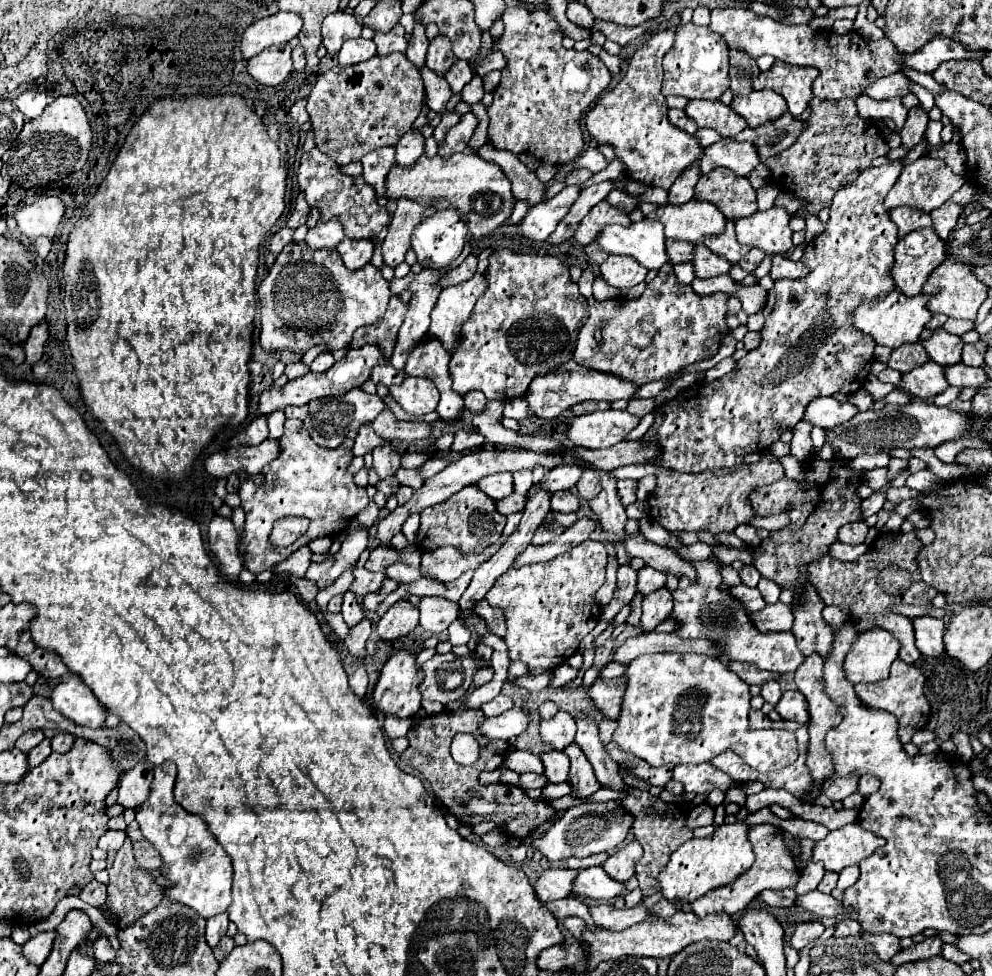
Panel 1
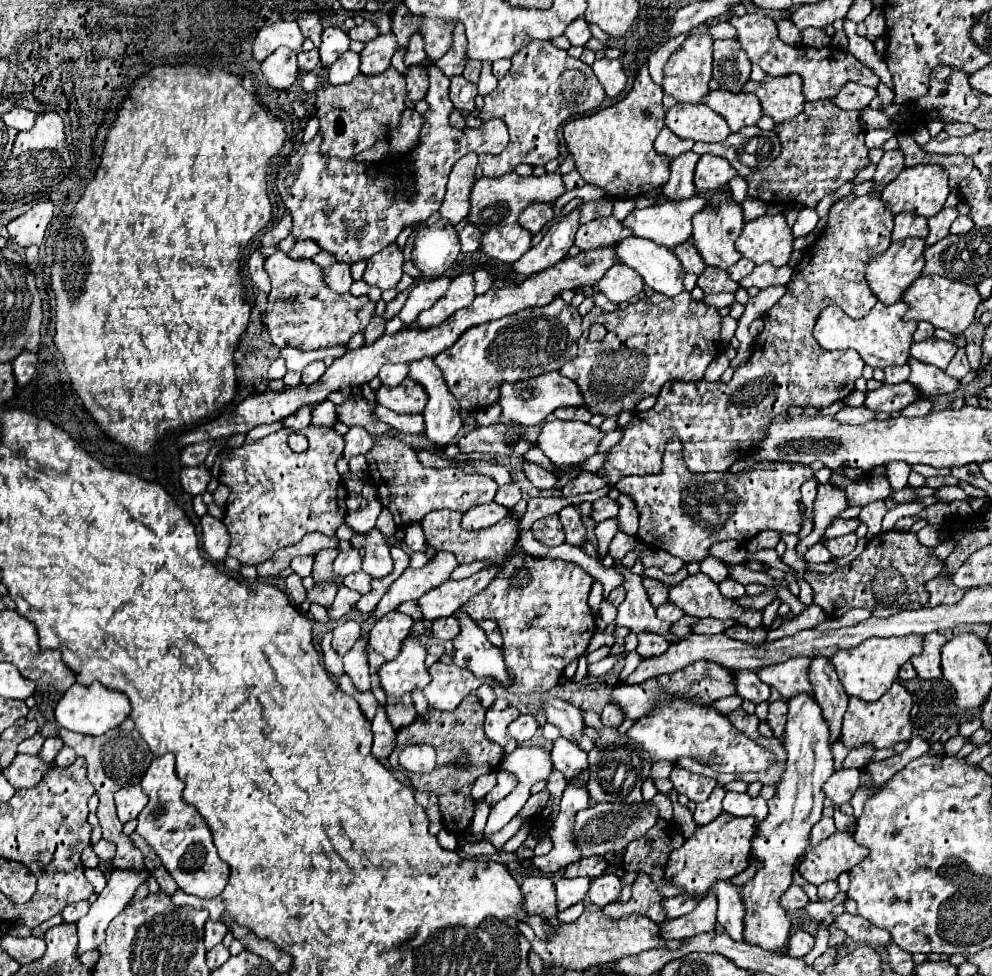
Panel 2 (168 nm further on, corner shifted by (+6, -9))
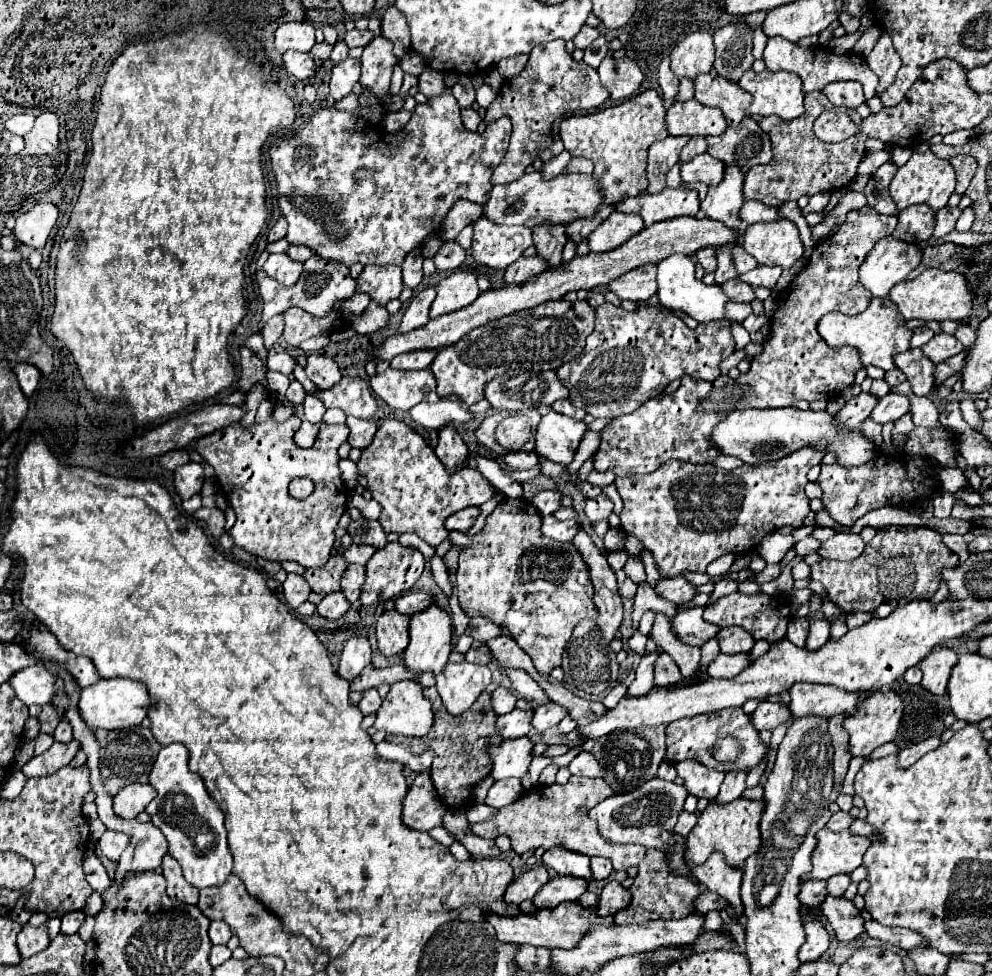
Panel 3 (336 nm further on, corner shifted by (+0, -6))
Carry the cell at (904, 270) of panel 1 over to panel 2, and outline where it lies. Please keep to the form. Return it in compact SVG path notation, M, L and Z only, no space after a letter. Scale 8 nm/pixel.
M907 238L901 242L893 242L885 254L881 254L873 262L869 262L867 282L869 282L869 288L873 290L873 294L881 302L897 304L903 300L903 292L921 276L921 270L925 266L925 258L923 258L925 246L927 244L921 238Z

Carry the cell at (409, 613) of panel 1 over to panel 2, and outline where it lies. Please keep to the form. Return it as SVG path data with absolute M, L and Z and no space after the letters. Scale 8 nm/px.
M391 610L373 626L369 634L369 646L385 660L393 660L399 654L403 640L409 636L411 626L411 616L399 610Z

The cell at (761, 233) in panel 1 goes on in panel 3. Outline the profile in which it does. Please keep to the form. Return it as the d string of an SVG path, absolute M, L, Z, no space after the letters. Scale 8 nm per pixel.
M789 219L749 225L743 233L741 245L759 265L779 265L783 269L789 269L803 255L799 231Z

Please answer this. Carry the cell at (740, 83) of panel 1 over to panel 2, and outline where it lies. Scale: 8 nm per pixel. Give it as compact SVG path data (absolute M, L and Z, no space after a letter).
M715 40L713 44L713 78L721 84L721 88L729 92L741 92L743 84L751 78L751 62L747 54L737 46L737 40Z

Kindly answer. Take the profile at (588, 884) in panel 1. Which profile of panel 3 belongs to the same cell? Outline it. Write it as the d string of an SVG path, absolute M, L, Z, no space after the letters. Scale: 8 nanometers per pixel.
M553 875L533 897L537 909L555 909L563 901L577 901L587 891L585 879L571 879Z

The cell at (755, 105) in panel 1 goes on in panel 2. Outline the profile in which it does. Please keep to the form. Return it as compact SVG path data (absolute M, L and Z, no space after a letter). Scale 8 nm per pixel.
M711 90L711 94L705 98L705 104L721 114L731 132L741 130L743 126L757 124L763 118L761 102L755 94L733 94L729 90Z

